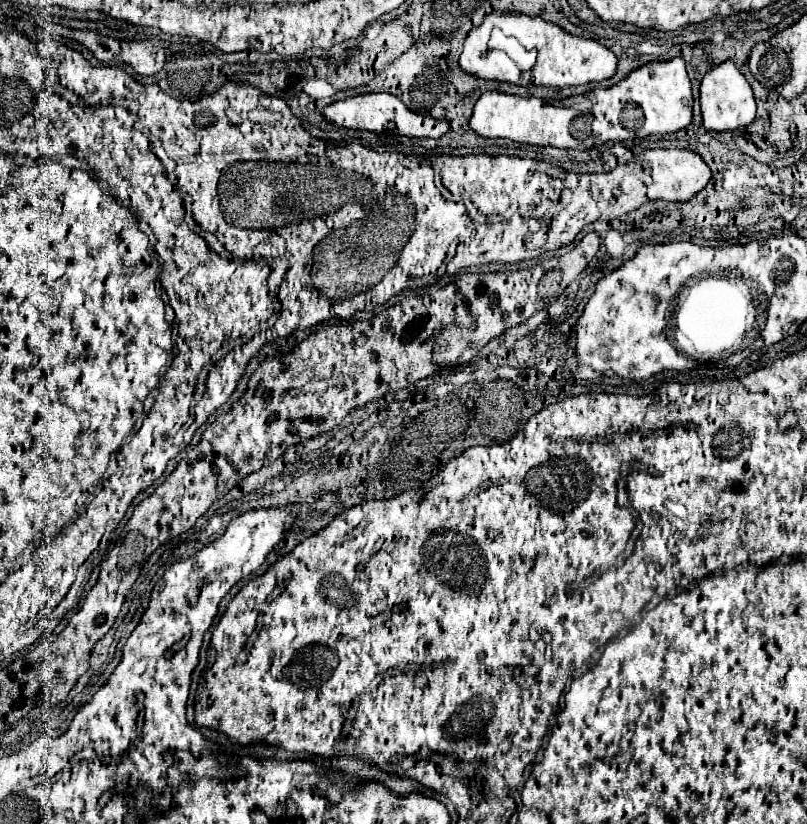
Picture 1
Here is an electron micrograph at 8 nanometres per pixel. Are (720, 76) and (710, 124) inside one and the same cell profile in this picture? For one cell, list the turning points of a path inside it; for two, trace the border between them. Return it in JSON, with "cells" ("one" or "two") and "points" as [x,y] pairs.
{"cells":"one","points":[[713,117]]}

